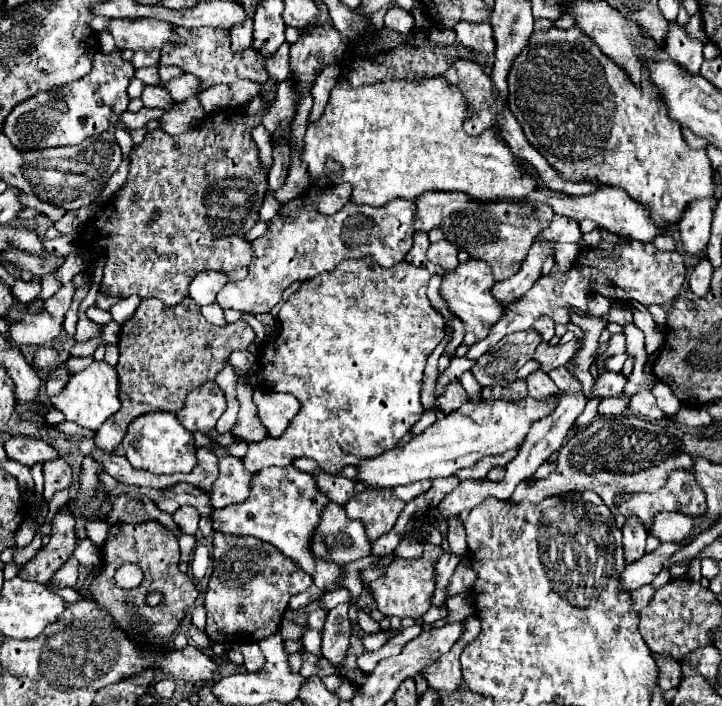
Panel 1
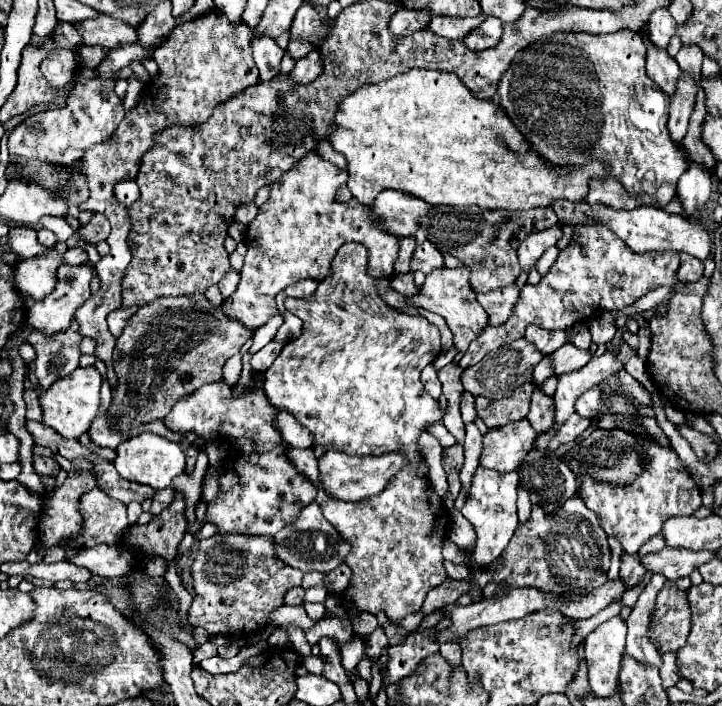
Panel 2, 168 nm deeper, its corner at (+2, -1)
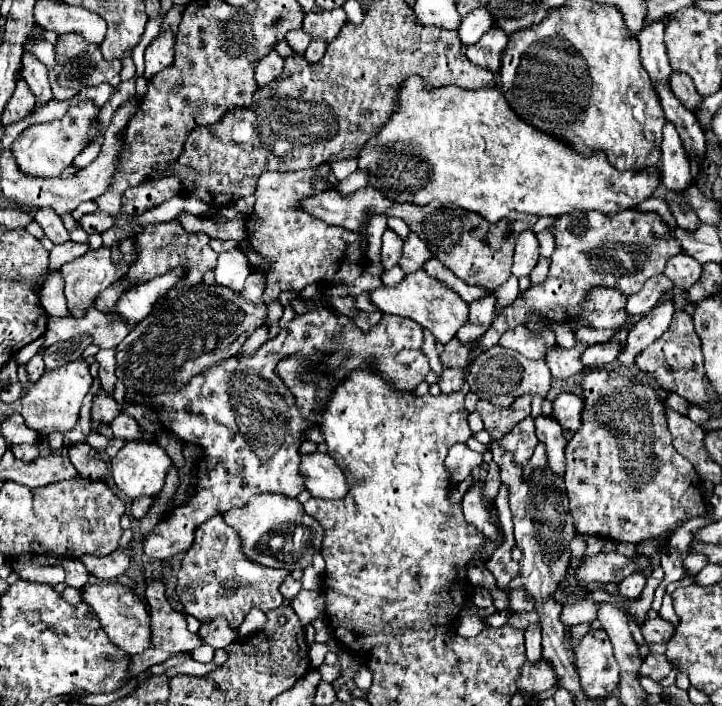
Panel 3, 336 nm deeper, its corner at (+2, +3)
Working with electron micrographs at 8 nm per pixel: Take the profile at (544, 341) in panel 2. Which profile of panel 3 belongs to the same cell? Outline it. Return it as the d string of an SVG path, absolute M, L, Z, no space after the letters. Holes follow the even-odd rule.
M520 325L516 329L506 331L500 337L498 345L504 347L504 349L514 349L514 351L522 353L528 359L544 359L546 351L556 345L556 338L548 327L544 327L538 333L532 333L530 329Z

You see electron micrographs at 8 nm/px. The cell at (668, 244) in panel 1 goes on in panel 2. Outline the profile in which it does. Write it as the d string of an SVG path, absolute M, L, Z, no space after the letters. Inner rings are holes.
M678 253L680 255L680 271L678 271L678 281L682 283L694 283L702 277L704 263L700 259L690 257L688 253Z

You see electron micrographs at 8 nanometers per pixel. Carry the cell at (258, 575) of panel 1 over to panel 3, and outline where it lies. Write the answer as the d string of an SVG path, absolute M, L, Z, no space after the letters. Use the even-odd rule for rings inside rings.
M216 515L194 533L194 543L190 551L186 551L182 559L182 567L178 571L176 595L186 611L198 621L208 621L214 617L226 617L232 629L238 629L250 609L270 611L282 605L284 597L278 587L288 573L284 569L262 567L254 561L242 557L242 547L238 543L238 535L230 529L222 515Z

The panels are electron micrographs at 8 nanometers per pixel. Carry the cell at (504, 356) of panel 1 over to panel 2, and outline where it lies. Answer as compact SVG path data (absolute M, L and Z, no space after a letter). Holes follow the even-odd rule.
M522 337L522 339L516 339L516 341L502 345L496 353L488 355L480 363L476 363L474 367L468 367L462 373L462 385L472 395L484 395L488 399L502 399L502 397L512 395L512 391L516 387L520 387L522 383L530 381L532 367L540 361L542 361L542 353L538 353L538 349L534 349L534 345L530 345L530 341L526 341Z

